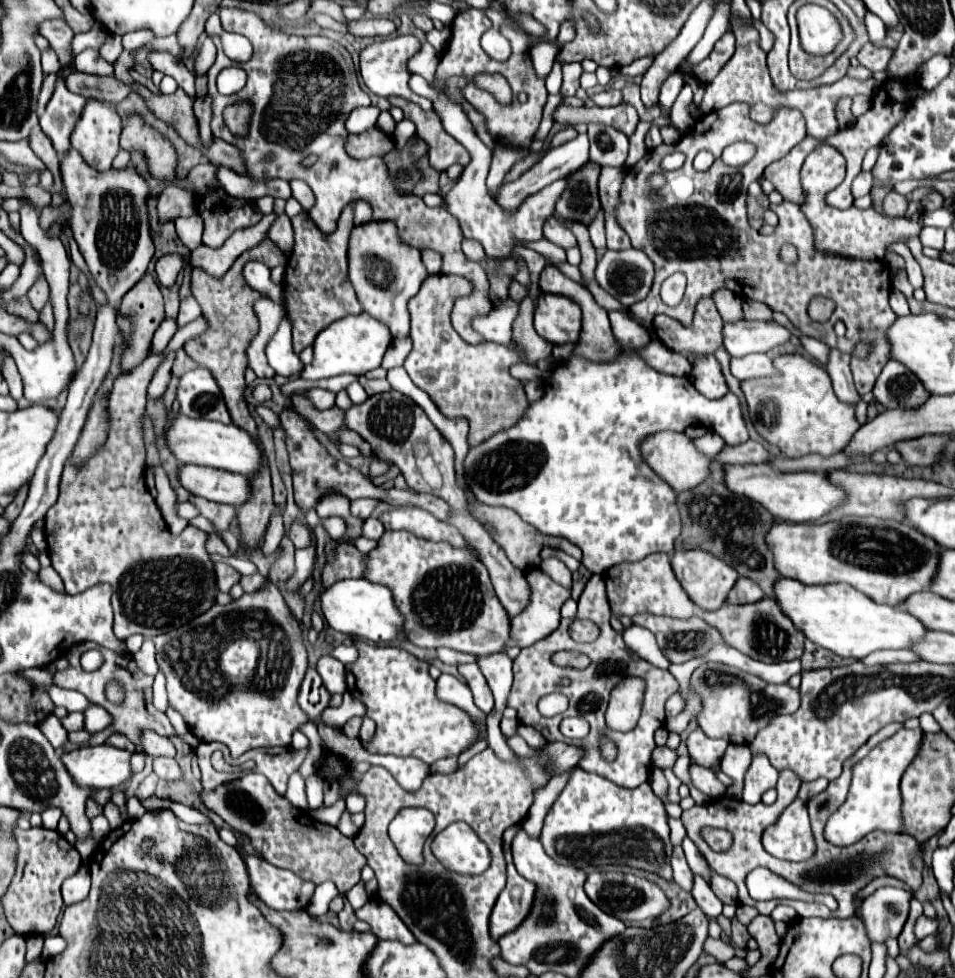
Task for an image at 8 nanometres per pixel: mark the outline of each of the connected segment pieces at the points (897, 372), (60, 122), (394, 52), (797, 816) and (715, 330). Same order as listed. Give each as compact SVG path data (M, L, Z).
M893 359L883 367L873 387L873 395L885 409L897 409L905 405L909 405L909 409L919 409L931 397L931 393L921 385L919 377Z
M57 79L55 93L45 107L43 123L41 123L41 117L39 117L39 125L41 125L43 133L53 141L59 157L63 157L67 153L67 149L71 147L69 135L75 127L75 121L79 119L79 113L81 113L85 101L87 99L83 99L81 95L73 95L65 87L63 79Z
M397 35L397 37L389 37L385 41L377 41L377 43L371 43L369 47L365 47L361 51L361 77L367 85L367 89L379 97L403 97L407 101L413 101L417 105L421 105L421 109L429 111L431 109L431 101L429 99L423 99L419 95L415 95L409 87L407 87L407 81L409 81L409 71L407 71L407 59L413 57L417 51L419 51L419 41L411 35Z
M797 797L779 819L765 829L763 847L777 859L805 861L815 851L807 805Z
M703 299L699 301L697 305L697 311L695 311L695 319L691 323L691 327L683 327L681 323L677 323L675 319L667 317L667 315L657 315L654 320L654 331L658 339L671 351L683 355L687 361L697 361L699 357L705 357L705 355L715 355L717 349L723 347L723 321L721 321L721 315L717 313L717 307L713 303L713 299Z

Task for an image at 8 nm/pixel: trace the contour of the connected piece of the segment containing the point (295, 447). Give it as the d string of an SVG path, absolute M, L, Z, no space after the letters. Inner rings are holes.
M283 411L281 425L283 425L285 433L287 433L287 451L289 451L289 463L291 463L291 469L293 469L294 498L303 515L307 515L311 509L315 509L317 503L325 495L331 495L331 493L339 493L339 495L347 497L349 501L371 497L371 499L385 501L389 505L415 505L415 507L423 507L423 509L427 509L431 515L435 515L441 521L445 521L445 517L449 515L447 503L443 499L435 497L435 495L375 487L369 481L369 477L361 475L361 471L357 471L355 467L347 465L345 461L333 459L325 451L325 447L319 445L319 441L313 437L313 433L307 429L307 425L303 421L299 421L299 417L293 411Z

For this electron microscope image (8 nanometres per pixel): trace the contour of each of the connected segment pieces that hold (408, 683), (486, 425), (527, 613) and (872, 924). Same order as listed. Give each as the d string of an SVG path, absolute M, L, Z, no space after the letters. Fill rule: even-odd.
M353 637L353 643L359 651L359 659L351 665L347 665L347 681L349 681L349 691L361 699L367 705L367 717L371 717L377 723L377 731L371 741L363 741L363 749L369 753L377 755L399 755L399 757L417 757L425 761L427 765L433 765L439 759L447 757L457 757L461 755L471 743L479 741L485 731L479 729L479 725L465 713L463 709L443 703L437 697L437 687L435 681L429 677L429 663L409 655L403 649L395 647L373 647L367 645L359 639Z
M429 275L423 281L419 293L409 301L411 313L411 339L413 349L405 359L405 371L411 381L429 393L437 409L447 419L467 419L469 421L469 447L481 445L493 433L513 427L527 411L529 401L521 381L509 375L515 363L537 363L541 357L549 357L553 345L537 335L533 329L533 299L525 297L519 303L519 315L513 321L513 345L505 347L497 343L469 345L451 327L449 313L457 297L473 293L473 285L465 277L457 275Z
M527 569L525 571L525 579L529 583L529 605L511 619L511 635L509 635L509 643L507 645L533 645L537 641L541 641L543 637L547 637L549 633L553 633L559 627L559 609L561 605L571 597L571 591L563 585L557 585L545 571L541 569Z
M881 887L861 903L861 921L871 943L897 939L909 915L913 895L897 887Z

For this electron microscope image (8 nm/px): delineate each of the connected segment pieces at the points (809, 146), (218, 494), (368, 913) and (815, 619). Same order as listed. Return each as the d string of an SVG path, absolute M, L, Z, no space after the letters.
M805 137L799 145L795 145L783 159L771 163L764 170L764 177L771 181L775 189L783 195L783 199L789 199L793 203L803 203L803 189L799 183L799 171L801 161L807 157L807 153L813 151L815 139Z
M183 465L179 469L179 481L187 491L191 491L197 497L205 497L209 501L233 507L245 505L251 493L251 481L245 475L213 467Z
M367 901L359 911L355 911L357 919L371 925L371 933L375 933L379 939L395 939L401 943L415 943L413 933L407 929L407 925L397 917L397 913L383 901Z
M783 577L777 581L775 597L781 611L797 625L799 631L805 633L807 639L839 657L863 659L873 651L913 649L913 645L923 641L923 637L929 633L929 629L905 609L879 605L865 593L845 583L805 585L801 581Z

